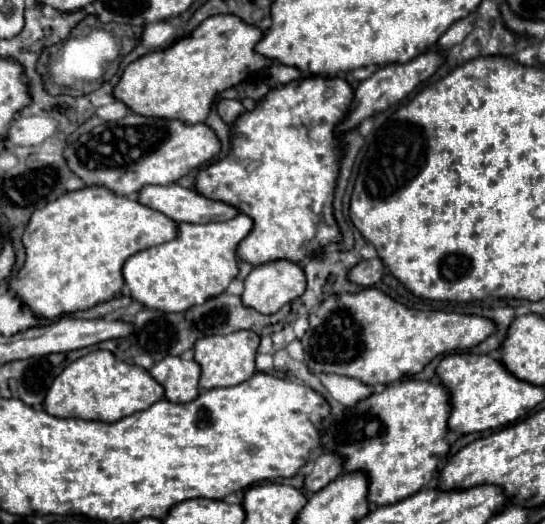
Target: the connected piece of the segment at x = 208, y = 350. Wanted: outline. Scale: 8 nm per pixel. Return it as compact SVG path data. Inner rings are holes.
M246 330L232 332L232 334L226 334L226 336L200 338L194 344L194 360L202 368L200 388L210 390L210 388L218 388L218 386L236 386L236 384L252 378L252 374L256 372L254 356L256 356L258 344L260 344L258 336L254 336L254 332L246 332Z

